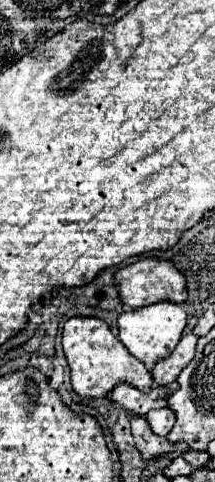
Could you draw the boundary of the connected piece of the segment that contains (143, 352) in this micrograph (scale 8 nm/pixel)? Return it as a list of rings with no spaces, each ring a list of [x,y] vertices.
[[[155,302],[137,310],[125,310],[117,322],[117,336],[125,344],[125,348],[151,370],[153,362],[173,352],[173,348],[177,346],[181,338],[185,324],[187,324],[187,314],[183,310],[183,304]]]

